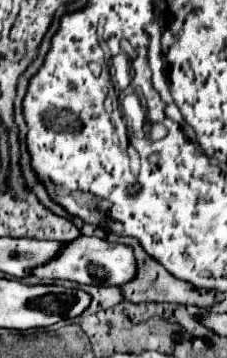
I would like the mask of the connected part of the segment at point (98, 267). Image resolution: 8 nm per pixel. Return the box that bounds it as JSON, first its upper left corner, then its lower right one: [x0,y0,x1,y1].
[30,235,136,285]

